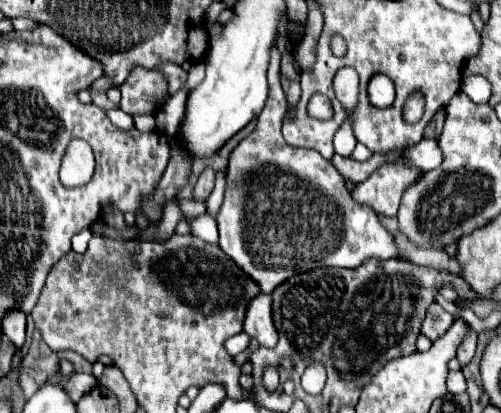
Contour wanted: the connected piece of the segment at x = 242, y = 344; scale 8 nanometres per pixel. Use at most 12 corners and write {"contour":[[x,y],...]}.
{"contour":[[244,331],[224,343],[228,353],[238,355],[248,347],[248,337]]}

